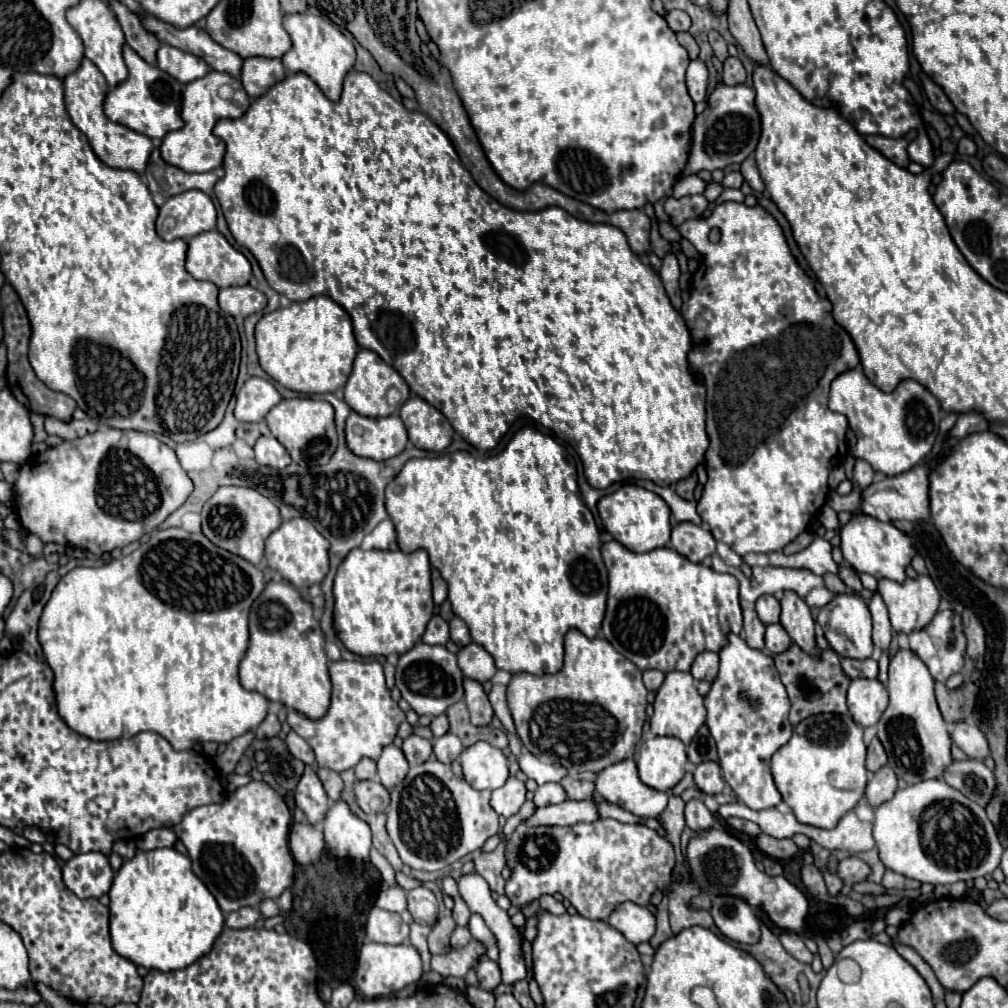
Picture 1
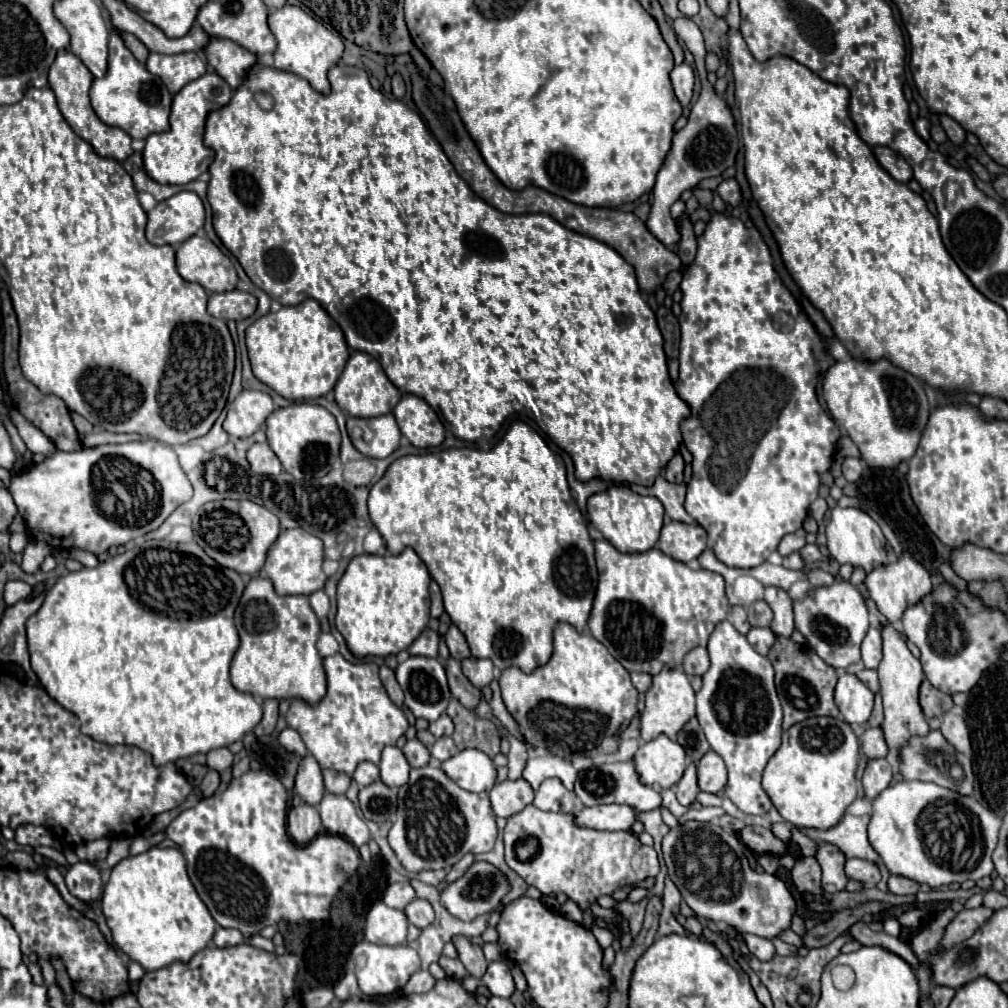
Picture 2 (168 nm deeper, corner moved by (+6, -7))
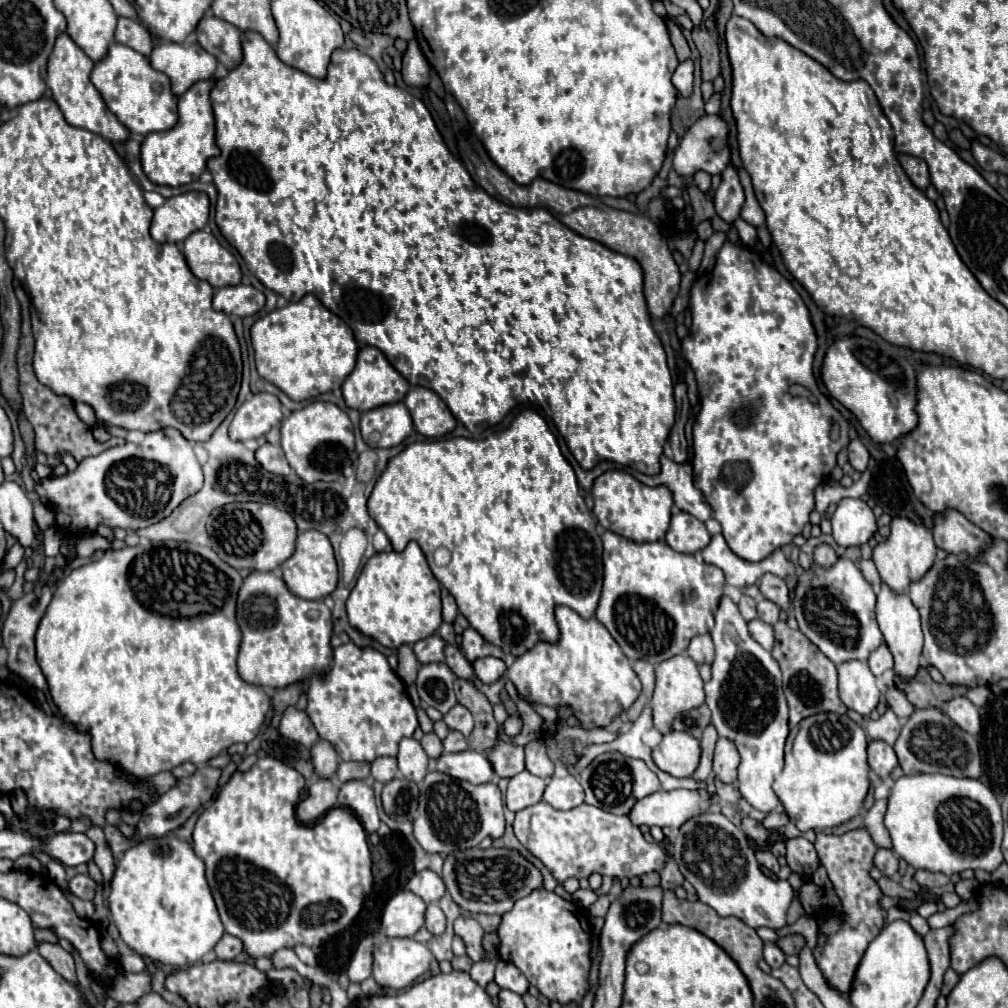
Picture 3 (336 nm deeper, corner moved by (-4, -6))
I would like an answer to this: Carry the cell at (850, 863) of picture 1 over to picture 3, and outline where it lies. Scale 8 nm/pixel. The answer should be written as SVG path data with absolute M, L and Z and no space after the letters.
M878 850L874 856L874 864L884 876L894 878L898 874L898 856L892 850Z

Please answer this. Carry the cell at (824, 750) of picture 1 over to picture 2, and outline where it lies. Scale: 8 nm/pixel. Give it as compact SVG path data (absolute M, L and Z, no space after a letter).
M810 717L786 731L782 747L764 769L762 787L778 813L794 827L830 829L844 817L856 793L864 795L861 780L856 787L859 760L859 741L844 719Z

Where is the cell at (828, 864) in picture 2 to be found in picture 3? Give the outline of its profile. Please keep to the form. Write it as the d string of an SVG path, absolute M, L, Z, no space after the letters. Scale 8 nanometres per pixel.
M858 828L842 836L830 836L818 832L814 848L818 852L820 862L826 866L828 878L840 900L838 908L830 908L826 916L816 918L818 934L824 934L826 942L814 948L814 960L822 970L826 982L848 1000L854 984L856 966L860 964L860 958L864 956L868 944L880 934L886 922L886 910L880 906L880 898L884 894L876 884L876 880L870 878L870 870L874 866L874 854L878 846L872 842L868 830Z

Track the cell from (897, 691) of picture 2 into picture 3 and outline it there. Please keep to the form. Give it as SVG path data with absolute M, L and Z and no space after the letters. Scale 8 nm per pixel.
M882 582L876 602L876 622L880 632L884 634L884 642L894 656L894 670L902 678L910 680L920 668L920 652L922 652L922 628L920 628L920 614L908 594L892 594L892 588Z

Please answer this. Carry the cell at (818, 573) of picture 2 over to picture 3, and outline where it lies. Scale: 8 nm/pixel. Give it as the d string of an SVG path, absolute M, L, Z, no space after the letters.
M818 544L814 548L814 562L820 566L832 566L838 560L834 548L830 544Z

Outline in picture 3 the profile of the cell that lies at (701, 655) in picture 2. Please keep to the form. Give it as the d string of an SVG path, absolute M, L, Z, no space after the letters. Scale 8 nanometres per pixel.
M700 634L688 644L688 654L696 664L710 664L714 660L714 646L710 634Z

